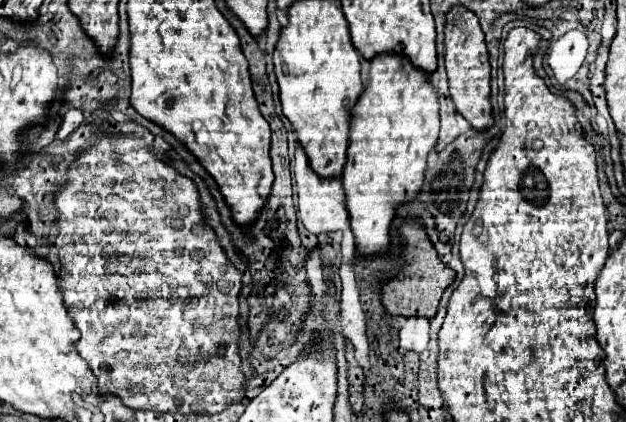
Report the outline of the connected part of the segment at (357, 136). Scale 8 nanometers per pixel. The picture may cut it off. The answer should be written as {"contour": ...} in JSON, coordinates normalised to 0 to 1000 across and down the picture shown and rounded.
{"contour":[[[618,126],[593,140],[589,182],[593,197],[564,258],[554,391],[548,400],[551,486],[577,609],[621,595],[621,538],[634,491],[673,457],[682,367],[695,353],[701,325],[701,239],[682,173],[663,164],[650,135]]]}

